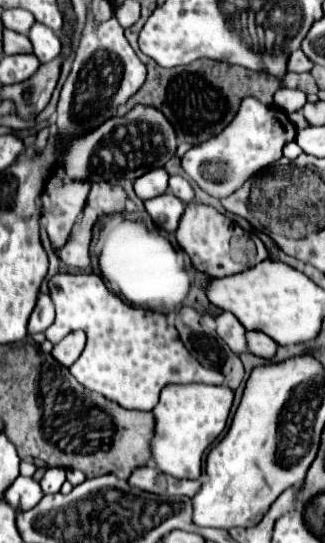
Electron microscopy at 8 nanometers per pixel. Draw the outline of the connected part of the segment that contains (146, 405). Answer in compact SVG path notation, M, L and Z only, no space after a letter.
M55 274L49 280L49 294L55 304L55 322L45 330L47 340L57 344L63 340L69 332L83 330L87 334L87 344L85 350L81 352L79 360L69 368L71 374L85 386L101 396L117 402L123 408L133 408L133 410L153 410L155 404L159 402L159 392L165 384L179 382L179 384L189 384L189 382L203 382L203 384L223 384L223 374L215 372L211 368L203 368L183 346L179 340L179 334L173 324L167 322L165 314L161 312L151 312L145 308L135 308L127 302L123 302L117 294L109 292L103 280L95 274Z

